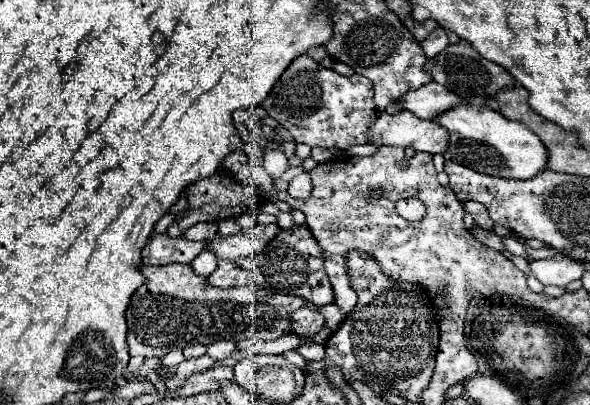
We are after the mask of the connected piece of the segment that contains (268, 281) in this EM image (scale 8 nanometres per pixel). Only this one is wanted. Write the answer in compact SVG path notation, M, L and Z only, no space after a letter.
M294 224L290 230L280 228L276 238L270 240L262 252L256 252L256 256L220 260L218 268L208 276L208 280L218 288L260 286L260 288L280 292L280 294L302 296L314 302L316 306L326 306L334 300L332 284L324 272L324 254L318 242L314 240L312 232L302 224Z

